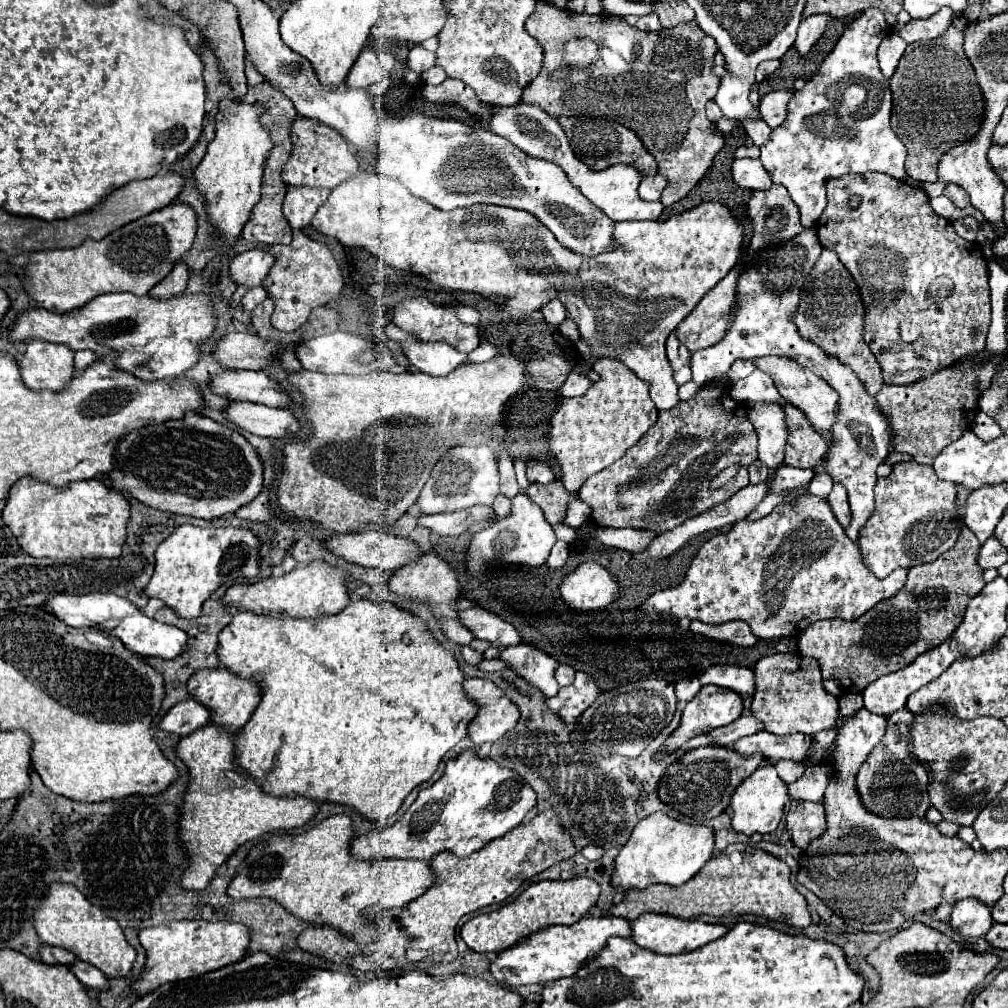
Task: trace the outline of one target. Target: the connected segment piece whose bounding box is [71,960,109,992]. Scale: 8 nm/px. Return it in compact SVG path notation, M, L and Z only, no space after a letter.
M77 960L77 966L71 966L71 970L91 990L99 992L99 990L107 990L109 988L109 982L107 982L109 978L101 970L97 970L95 966L89 966L87 962Z

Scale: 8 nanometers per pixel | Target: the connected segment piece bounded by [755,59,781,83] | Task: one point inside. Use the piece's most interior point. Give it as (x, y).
(766, 68)

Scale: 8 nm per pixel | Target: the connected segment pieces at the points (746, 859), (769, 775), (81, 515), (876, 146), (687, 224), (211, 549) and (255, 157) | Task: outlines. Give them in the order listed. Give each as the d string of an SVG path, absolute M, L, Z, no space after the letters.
M733 844L719 856L713 856L685 886L649 886L645 890L631 888L623 900L611 906L611 916L635 920L645 912L663 912L677 918L695 918L701 914L709 916L739 916L757 914L769 916L771 920L785 920L795 928L805 928L811 922L807 900L797 892L789 880L789 866L773 854L753 844Z
M763 766L757 772L753 772L749 778L745 778L741 782L741 786L735 790L733 798L731 798L731 820L733 820L733 828L737 832L743 832L747 836L761 832L761 834L771 834L777 830L781 818L783 818L783 810L785 804L789 802L789 792L787 792L787 784L777 776L775 766Z
M21 478L13 484L7 504L3 508L3 522L17 536L19 546L35 558L117 558L125 542L125 528L129 522L129 504L123 492L105 486L101 480L81 480L67 486L51 486L35 478Z
M865 10L839 38L831 54L823 60L819 72L805 84L805 90L797 90L789 102L789 118L785 126L777 126L769 140L761 146L761 162L769 170L775 184L789 190L793 202L801 210L801 222L805 228L813 228L821 212L825 210L825 186L831 178L841 178L845 174L865 174L865 172L885 172L893 178L907 180L903 170L907 148L891 130L891 90L887 78L881 74L877 62L877 48L890 28L879 10Z
M365 170L333 188L311 224L319 232L335 236L343 246L369 250L389 266L421 274L443 290L505 294L505 308L511 312L511 318L521 318L543 308L545 302L559 298L567 304L571 318L579 324L581 338L593 346L597 358L619 358L639 378L651 384L651 398L659 412L671 410L679 402L679 386L673 382L671 366L665 356L665 340L697 302L733 270L745 238L745 228L731 208L713 200L701 202L683 214L675 214L663 224L647 220L617 222L613 232L613 252L587 258L557 242L557 238L553 238L553 234L549 234L549 230L525 210L473 204L443 212L413 196L397 178Z
M177 526L175 532L157 546L155 572L145 588L149 598L163 600L179 616L197 618L203 602L221 586L235 578L255 578L259 574L261 538L247 528L197 528Z
M223 98L217 114L215 140L207 146L205 158L195 168L195 180L207 200L209 216L215 228L229 238L237 238L241 234L253 206L259 202L263 168L269 152L273 150L269 130L259 122L263 114L265 106L257 102L247 104L245 100L237 102L235 98Z

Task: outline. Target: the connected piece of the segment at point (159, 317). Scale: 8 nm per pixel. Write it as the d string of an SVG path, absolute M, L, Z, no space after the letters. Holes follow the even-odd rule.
M119 292L119 294L103 294L91 302L87 302L87 306L73 310L69 314L53 314L47 312L45 308L35 308L29 312L23 312L17 316L13 328L7 332L9 338L13 340L47 340L47 342L59 342L59 344L67 344L73 350L95 350L99 358L103 358L109 352L117 352L117 368L131 372L133 376L141 378L141 380L169 380L175 376L181 376L183 372L187 372L189 368L193 368L199 362L201 350L199 346L205 344L207 340L213 338L215 334L215 322L217 322L217 314L213 308L213 300L209 294L205 292L193 292L193 294L179 294L173 298L153 298L153 296L135 296L131 292ZM191 342L195 344L195 356L191 356ZM129 356L137 356L137 364L129 366Z

